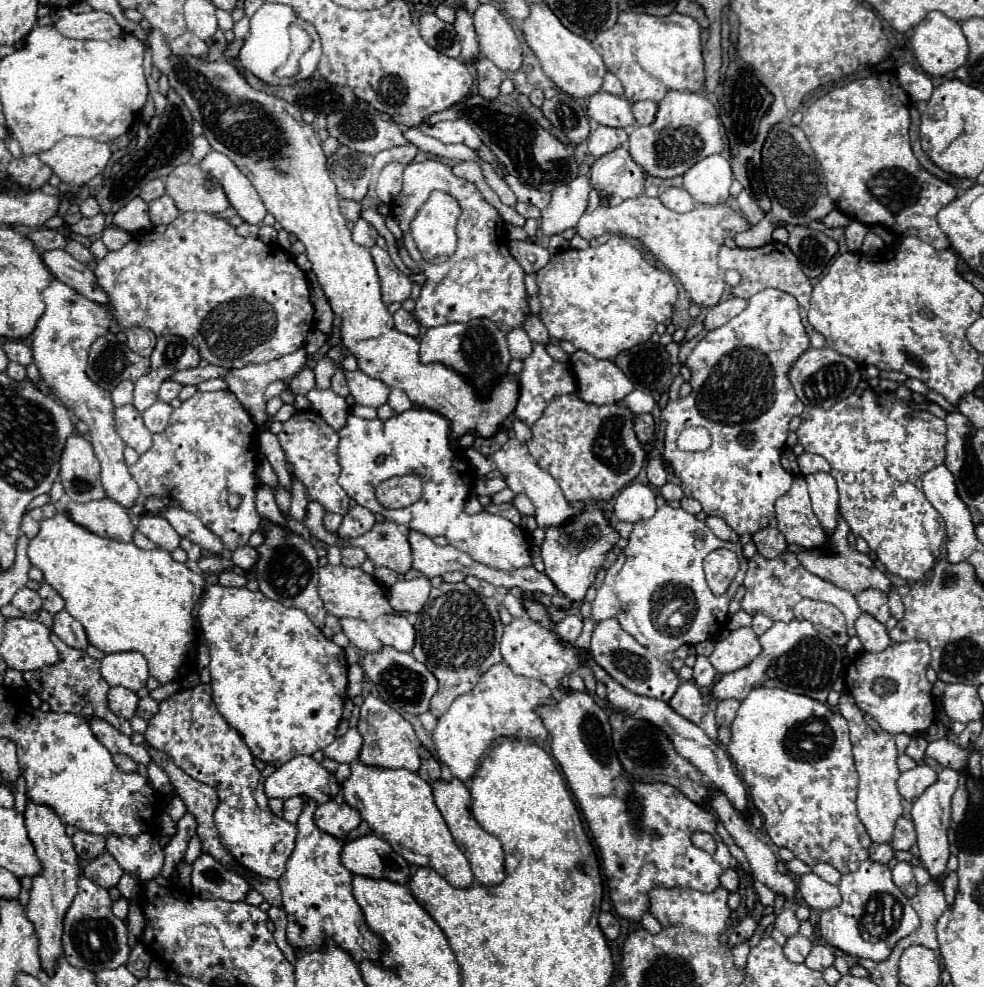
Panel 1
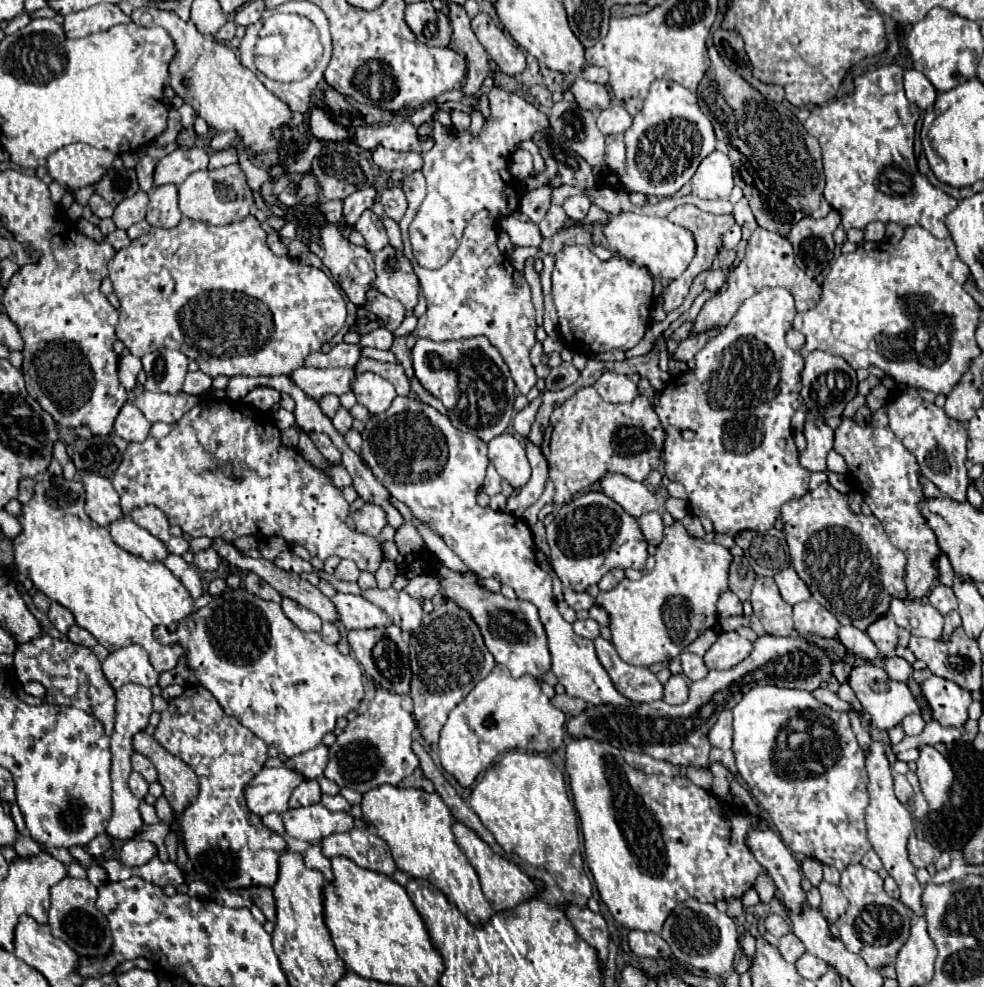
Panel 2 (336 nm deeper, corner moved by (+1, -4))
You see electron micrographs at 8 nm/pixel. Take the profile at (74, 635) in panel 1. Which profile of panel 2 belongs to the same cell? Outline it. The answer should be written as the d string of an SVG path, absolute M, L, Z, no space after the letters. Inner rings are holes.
M72 626L70 630L68 630L68 640L70 642L74 642L74 644L80 644L80 646L86 646L86 648L94 648L98 642L96 642L96 638L88 632L88 630L84 630L84 628L80 628L80 626Z

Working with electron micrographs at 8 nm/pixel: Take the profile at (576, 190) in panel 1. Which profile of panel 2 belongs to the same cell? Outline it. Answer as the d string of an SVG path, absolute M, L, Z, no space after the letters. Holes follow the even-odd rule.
M514 216L499 218L499 225L502 230L510 234L510 240L514 246L540 246L542 234L536 224L532 222L520 222Z

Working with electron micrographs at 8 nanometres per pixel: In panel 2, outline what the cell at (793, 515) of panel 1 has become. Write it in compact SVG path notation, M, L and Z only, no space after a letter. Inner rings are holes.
M828 482L820 484L812 492L806 492L798 500L786 502L782 506L782 522L794 570L808 584L812 598L828 608L840 620L840 624L852 624L860 630L866 630L868 624L886 614L892 596L906 598L906 586L902 580L906 556L892 546L882 524L874 516L852 514L848 510L848 498L836 492Z

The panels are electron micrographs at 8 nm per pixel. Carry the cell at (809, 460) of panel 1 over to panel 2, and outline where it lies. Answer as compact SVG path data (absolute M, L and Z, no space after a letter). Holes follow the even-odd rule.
M834 450L828 454L828 470L838 472L838 474L844 474L844 472L846 472L846 462L844 462L844 458L842 458L838 452L834 452Z

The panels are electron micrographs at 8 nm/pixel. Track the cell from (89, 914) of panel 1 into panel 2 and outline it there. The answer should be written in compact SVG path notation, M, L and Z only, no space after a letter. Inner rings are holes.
M66 876L56 886L50 888L52 906L50 906L50 930L52 936L64 940L78 956L104 960L112 952L112 932L106 916L96 908L98 890L90 880L76 880Z

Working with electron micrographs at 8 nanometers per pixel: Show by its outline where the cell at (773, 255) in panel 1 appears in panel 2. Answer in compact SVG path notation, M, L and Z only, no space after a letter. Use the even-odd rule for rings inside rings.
M756 228L748 240L748 248L744 254L744 260L736 266L726 270L726 290L722 294L712 296L700 310L700 314L694 320L694 334L702 332L706 328L712 326L726 326L730 322L730 318L736 314L738 306L752 294L756 294L760 288L764 286L784 286L792 292L794 300L796 300L796 310L798 312L806 312L810 308L816 306L816 302L820 300L820 286L808 278L794 262L794 252L792 252L792 244L776 234L776 232L768 232L762 228Z

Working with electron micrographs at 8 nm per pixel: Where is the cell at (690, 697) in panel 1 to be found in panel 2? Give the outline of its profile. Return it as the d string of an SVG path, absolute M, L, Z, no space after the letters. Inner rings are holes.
M670 676L664 684L664 702L666 704L684 704L688 700L688 680L682 676Z

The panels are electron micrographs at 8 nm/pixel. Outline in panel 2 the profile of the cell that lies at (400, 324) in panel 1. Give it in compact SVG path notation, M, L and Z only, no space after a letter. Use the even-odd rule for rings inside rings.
M370 290L366 294L366 298L368 298L368 310L376 318L384 320L384 324L386 324L386 328L390 332L394 332L402 324L402 320L404 320L404 306L398 300L386 298L378 290Z

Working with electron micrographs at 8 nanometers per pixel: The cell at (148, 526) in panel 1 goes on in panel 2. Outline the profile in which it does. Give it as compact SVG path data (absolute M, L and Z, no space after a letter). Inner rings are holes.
M144 506L144 508L138 508L134 510L132 514L132 520L146 528L152 536L160 538L162 542L168 542L170 540L170 524L166 520L166 516L156 508L156 506Z

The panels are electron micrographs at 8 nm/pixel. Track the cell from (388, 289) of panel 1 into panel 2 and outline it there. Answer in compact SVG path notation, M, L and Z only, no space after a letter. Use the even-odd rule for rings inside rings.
M386 246L374 254L374 262L376 262L374 288L388 298L400 300L406 310L412 310L418 302L420 282L404 254L396 252L392 246Z

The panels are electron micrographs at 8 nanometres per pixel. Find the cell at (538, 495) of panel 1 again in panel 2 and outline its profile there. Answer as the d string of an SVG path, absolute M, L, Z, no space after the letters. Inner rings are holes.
M504 432L488 442L488 458L496 472L512 486L522 488L530 480L530 464L524 444L510 432Z

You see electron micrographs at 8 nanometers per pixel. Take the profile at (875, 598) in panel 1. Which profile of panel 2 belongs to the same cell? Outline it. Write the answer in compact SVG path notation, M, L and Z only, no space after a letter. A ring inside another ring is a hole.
M890 614L880 616L876 622L872 622L872 624L868 626L866 632L868 632L868 636L874 640L874 644L878 646L878 650L880 650L882 656L888 656L888 654L894 652L896 642L898 642L898 636L896 636L898 626L896 626L896 622L892 620Z

